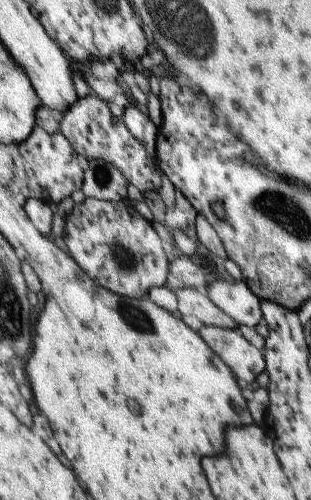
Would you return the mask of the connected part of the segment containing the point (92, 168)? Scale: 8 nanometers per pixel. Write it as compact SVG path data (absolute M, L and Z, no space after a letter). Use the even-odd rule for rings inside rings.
M92 159L85 162L83 193L87 198L122 201L127 199L128 181L112 163Z

